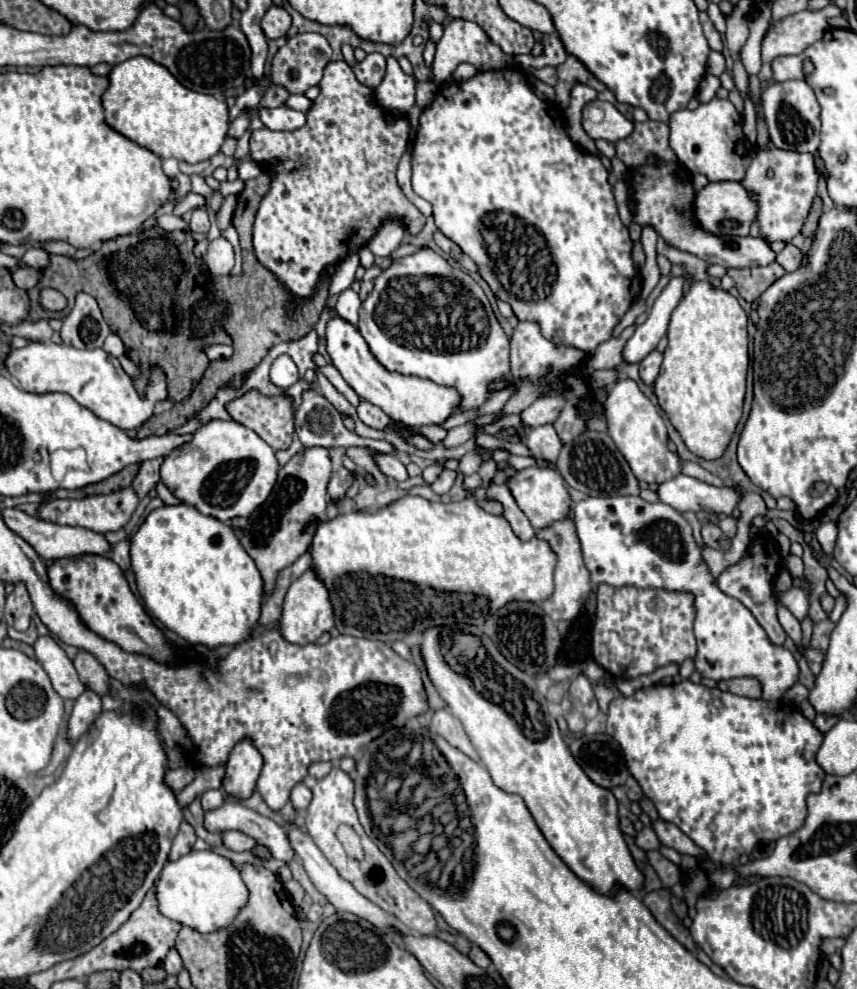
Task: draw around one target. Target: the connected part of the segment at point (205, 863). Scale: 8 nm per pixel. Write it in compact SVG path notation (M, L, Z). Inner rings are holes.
M188 852L178 860L168 860L154 884L160 912L180 924L192 926L198 932L214 932L234 920L238 908L246 904L246 886L242 884L238 868L224 856L206 852Z

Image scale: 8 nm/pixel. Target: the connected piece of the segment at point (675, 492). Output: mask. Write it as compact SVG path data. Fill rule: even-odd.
M678 474L674 480L660 484L656 494L660 502L670 504L678 512L704 510L704 512L716 512L726 516L732 514L740 498L740 494L728 486L716 488L686 474Z

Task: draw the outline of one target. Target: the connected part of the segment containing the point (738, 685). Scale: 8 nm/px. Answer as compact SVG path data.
M732 678L732 680L728 680L728 692L746 696L746 698L760 698L762 686L756 678Z

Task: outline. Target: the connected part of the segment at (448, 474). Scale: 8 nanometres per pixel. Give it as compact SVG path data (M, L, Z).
M442 470L442 474L438 476L438 480L432 484L432 490L436 494L446 494L452 488L454 480L456 480L456 472L454 470Z

